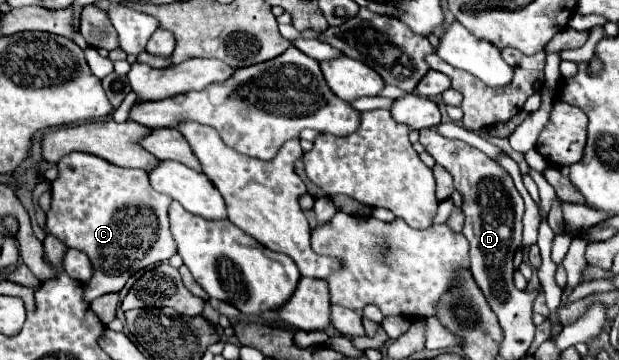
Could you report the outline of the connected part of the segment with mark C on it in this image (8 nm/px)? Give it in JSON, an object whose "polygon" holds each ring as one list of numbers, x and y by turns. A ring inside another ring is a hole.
{"polygon":[[71,152,63,156,57,162,57,170,59,176,51,182,53,196,51,210,47,212,47,230,51,236,59,238,67,248,77,248,89,256,93,264,93,278,83,284,83,298,87,304,91,304,95,298,103,294,119,292,133,272,145,266,153,266,157,262,165,262,173,254,177,254,177,246,171,238,167,218,171,198,151,188,145,170,119,168,87,152]]}

